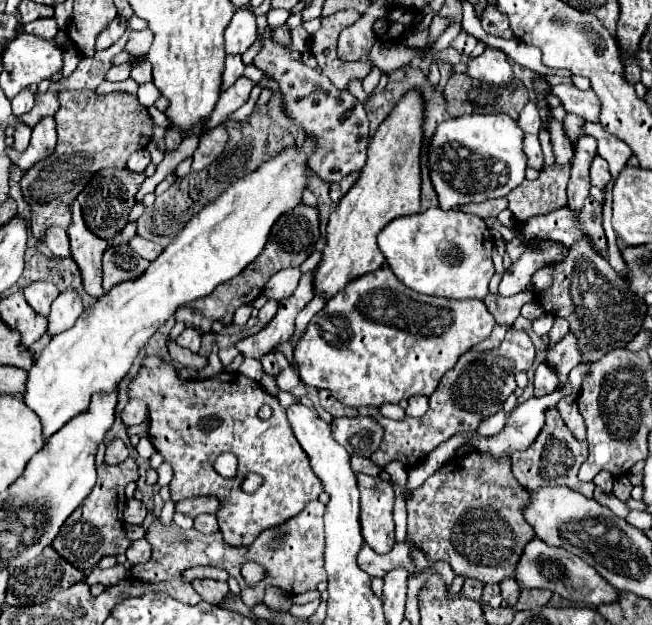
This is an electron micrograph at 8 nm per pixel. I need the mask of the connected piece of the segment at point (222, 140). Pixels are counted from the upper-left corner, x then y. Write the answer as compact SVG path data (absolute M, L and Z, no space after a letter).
M217 126L211 132L203 134L201 140L199 140L199 148L193 154L191 170L193 172L199 172L205 166L209 166L223 152L225 144L227 144L227 132L225 132L223 126Z

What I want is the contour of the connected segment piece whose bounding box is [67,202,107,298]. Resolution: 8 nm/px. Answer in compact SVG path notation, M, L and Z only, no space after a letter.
M73 202L71 206L71 226L67 228L69 240L71 240L71 258L75 260L77 268L81 270L83 288L89 296L101 298L105 290L101 288L101 258L107 250L107 240L101 240L85 228L79 202Z

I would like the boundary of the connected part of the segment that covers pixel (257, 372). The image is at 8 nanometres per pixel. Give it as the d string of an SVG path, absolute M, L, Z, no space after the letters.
M245 358L245 360L243 360L243 364L239 366L239 374L247 376L247 378L251 378L251 380L255 380L255 382L259 382L259 380L261 380L261 376L263 376L263 370L261 370L259 360Z

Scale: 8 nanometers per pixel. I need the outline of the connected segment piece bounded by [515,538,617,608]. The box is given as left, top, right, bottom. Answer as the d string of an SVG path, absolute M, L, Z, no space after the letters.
M533 538L525 546L525 550L515 566L515 580L517 580L519 590L545 588L545 590L559 594L561 598L567 598L571 602L579 602L585 606L593 606L593 608L617 600L617 590L611 584L605 584L605 580L601 580L601 576L597 576L595 568L589 568L589 564L585 564L579 556L565 552L563 548L547 546L539 538Z

